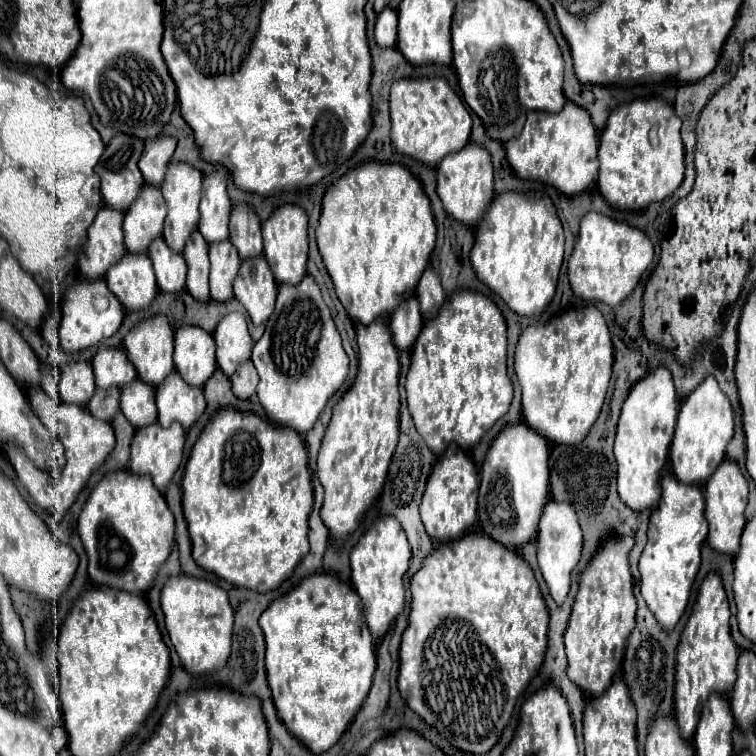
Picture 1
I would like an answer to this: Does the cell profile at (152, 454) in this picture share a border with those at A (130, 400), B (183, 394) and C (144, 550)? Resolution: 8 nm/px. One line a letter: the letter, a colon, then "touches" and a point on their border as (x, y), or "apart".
A: touches (146, 424)
B: touches (170, 424)
C: touches (146, 475)

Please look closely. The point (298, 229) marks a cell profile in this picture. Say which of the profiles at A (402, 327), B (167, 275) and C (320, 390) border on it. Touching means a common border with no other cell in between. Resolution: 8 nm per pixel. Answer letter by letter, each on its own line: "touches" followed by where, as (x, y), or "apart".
A: apart
B: apart
C: touches (292, 284)

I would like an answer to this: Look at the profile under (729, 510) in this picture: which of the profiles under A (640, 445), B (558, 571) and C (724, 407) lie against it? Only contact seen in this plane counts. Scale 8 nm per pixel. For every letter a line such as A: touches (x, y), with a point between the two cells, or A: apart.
A: apart
B: apart
C: touches (714, 470)

